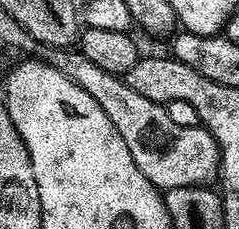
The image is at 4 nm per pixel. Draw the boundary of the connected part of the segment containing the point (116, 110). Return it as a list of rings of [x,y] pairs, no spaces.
[[[45,46],[45,52],[40,52],[37,58],[56,66],[82,90],[87,90],[93,100],[97,100],[97,104],[101,104],[105,116],[113,120],[113,128],[121,132],[121,140],[125,140],[125,145],[133,155],[137,168],[141,168],[145,180],[153,183],[160,192],[186,186],[205,186],[216,181],[221,165],[219,144],[202,125],[182,126],[169,120],[169,112],[162,101],[137,92],[122,77],[97,68],[97,64],[93,64],[93,60],[89,60],[81,52]]]

